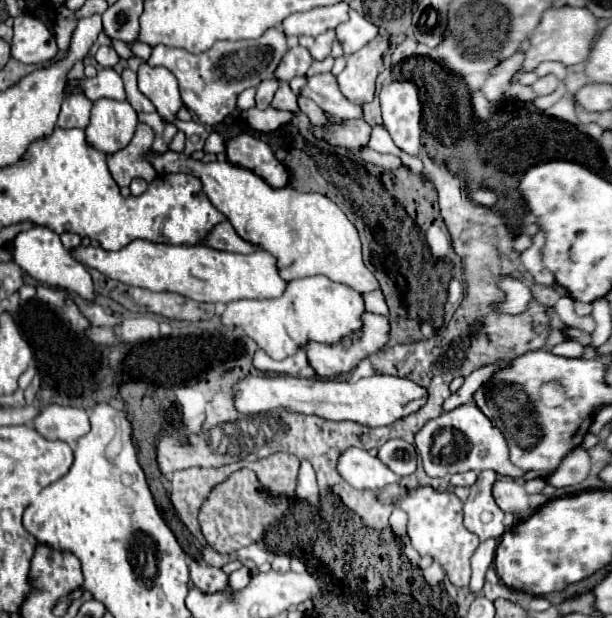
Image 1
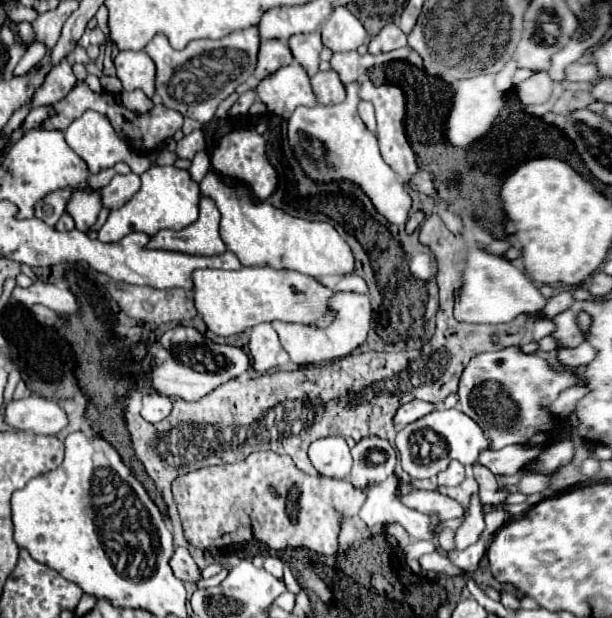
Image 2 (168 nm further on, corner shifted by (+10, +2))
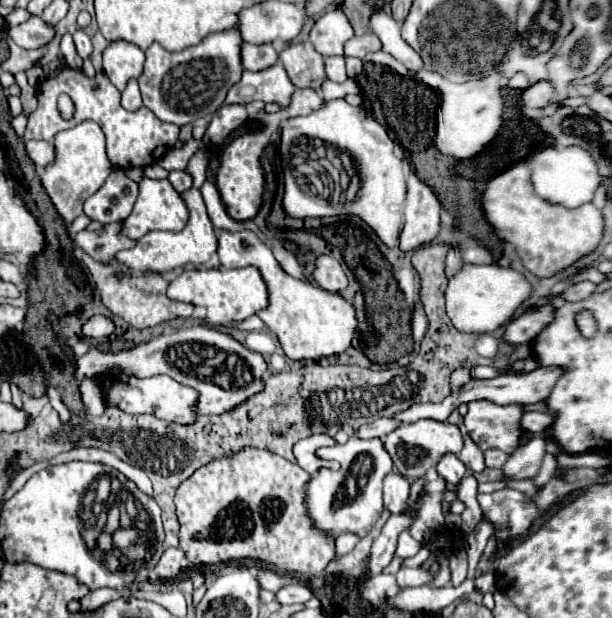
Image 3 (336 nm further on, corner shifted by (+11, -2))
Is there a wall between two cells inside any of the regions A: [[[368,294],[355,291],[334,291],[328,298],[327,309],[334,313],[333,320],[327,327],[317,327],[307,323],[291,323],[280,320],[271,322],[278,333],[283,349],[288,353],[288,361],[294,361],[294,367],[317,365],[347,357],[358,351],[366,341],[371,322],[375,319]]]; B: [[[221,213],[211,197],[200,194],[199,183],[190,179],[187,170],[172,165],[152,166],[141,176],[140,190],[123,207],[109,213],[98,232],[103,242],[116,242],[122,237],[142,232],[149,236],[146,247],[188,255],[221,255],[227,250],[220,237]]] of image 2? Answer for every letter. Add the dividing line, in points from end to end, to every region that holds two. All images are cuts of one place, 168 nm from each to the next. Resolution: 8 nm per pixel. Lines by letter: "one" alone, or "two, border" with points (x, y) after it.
A: one
B: two, border (200, 194), (197, 202), (197, 217), (192, 222), (178, 230), (161, 228), (149, 236)

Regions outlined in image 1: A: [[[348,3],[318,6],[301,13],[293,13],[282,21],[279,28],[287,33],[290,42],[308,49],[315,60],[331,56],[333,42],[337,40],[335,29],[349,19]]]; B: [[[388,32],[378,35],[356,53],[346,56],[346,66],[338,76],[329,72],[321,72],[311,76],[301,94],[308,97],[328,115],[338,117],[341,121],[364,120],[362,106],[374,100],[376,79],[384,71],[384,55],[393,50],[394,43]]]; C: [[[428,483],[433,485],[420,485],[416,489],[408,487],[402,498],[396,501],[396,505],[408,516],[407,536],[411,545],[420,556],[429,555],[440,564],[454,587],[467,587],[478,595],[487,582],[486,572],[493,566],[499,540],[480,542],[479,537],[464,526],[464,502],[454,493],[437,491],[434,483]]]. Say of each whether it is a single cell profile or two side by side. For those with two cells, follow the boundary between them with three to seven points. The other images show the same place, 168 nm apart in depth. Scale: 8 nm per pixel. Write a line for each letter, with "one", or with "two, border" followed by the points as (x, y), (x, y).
A: two, border (334, 30), (330, 28), (315, 35), (301, 35), (296, 41)
B: two, border (337, 76), (336, 81), (339, 90), (349, 100), (361, 106)
C: two, border (481, 542), (471, 556), (469, 587)

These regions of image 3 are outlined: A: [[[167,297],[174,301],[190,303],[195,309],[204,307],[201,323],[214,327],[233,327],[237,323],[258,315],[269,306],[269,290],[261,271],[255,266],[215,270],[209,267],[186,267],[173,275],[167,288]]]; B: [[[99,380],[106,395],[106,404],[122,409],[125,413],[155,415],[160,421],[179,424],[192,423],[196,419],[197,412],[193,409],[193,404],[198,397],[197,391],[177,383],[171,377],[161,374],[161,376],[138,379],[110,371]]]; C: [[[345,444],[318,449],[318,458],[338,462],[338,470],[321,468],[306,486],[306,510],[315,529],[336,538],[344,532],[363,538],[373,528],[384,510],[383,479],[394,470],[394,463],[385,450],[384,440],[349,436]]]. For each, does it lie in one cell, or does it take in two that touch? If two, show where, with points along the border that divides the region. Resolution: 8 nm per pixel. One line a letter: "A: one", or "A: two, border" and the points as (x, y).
A: one
B: one
C: one

